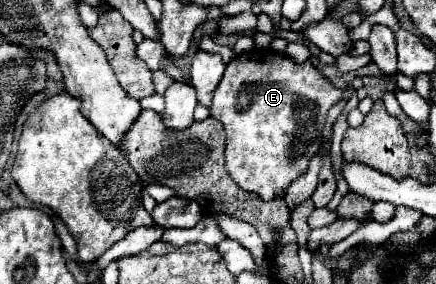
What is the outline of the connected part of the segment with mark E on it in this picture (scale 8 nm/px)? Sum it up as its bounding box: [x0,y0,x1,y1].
[211,49,349,201]

